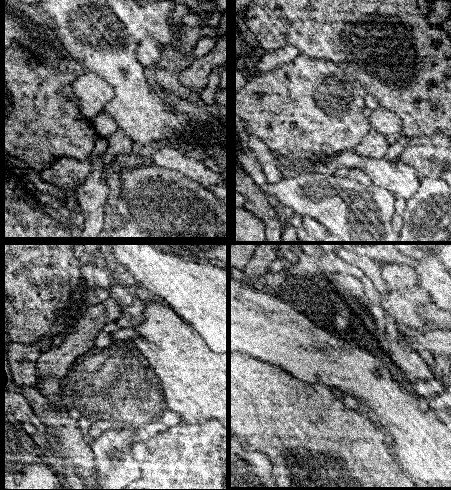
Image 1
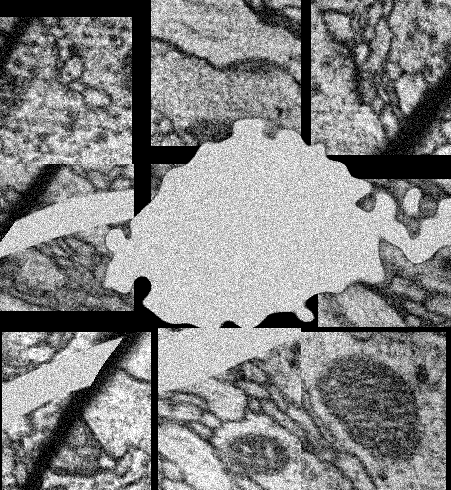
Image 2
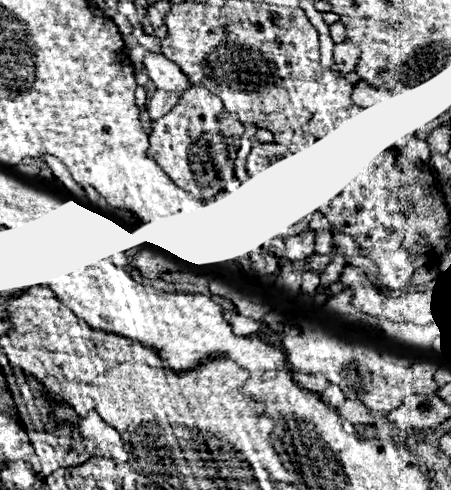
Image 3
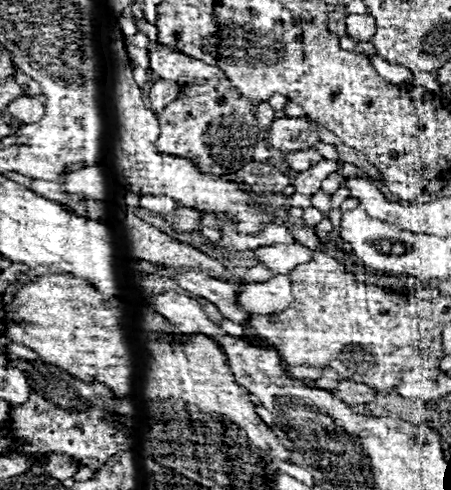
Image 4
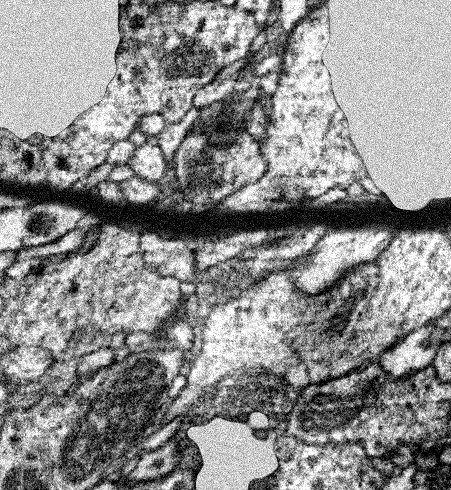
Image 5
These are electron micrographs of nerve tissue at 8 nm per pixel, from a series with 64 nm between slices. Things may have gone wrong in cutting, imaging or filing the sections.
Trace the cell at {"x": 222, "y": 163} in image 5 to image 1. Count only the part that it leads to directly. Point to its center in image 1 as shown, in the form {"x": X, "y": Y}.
{"x": 309, "y": 110}

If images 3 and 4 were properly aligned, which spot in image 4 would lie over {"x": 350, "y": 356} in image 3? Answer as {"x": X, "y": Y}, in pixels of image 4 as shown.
{"x": 348, "y": 343}

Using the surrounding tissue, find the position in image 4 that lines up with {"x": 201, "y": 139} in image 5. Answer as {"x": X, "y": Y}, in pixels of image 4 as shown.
{"x": 219, "y": 113}

